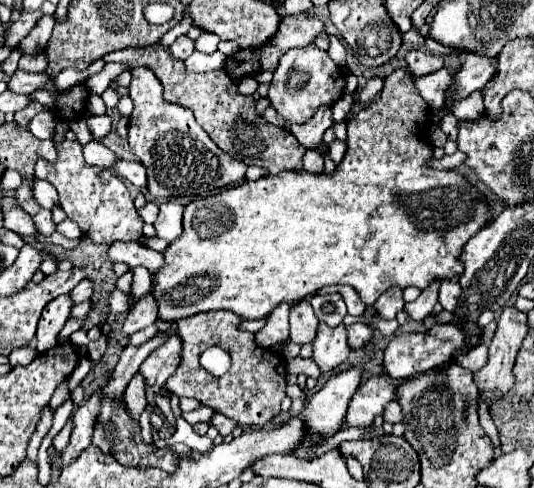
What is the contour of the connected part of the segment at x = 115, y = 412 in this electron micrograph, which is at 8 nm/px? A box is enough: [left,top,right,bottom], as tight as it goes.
[92,400,178,472]

